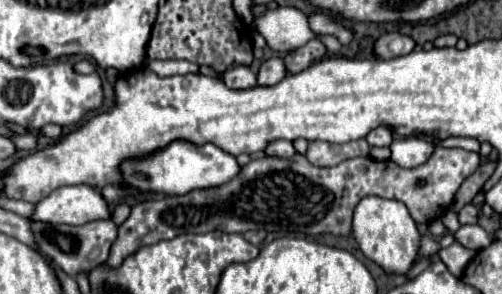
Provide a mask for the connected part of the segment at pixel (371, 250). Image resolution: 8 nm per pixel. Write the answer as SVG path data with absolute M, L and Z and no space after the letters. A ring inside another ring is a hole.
M376 195L364 197L354 209L352 235L360 245L360 251L368 259L378 263L386 273L406 273L414 265L418 245L420 245L420 233L408 209L404 209L404 203L400 201L384 199Z

